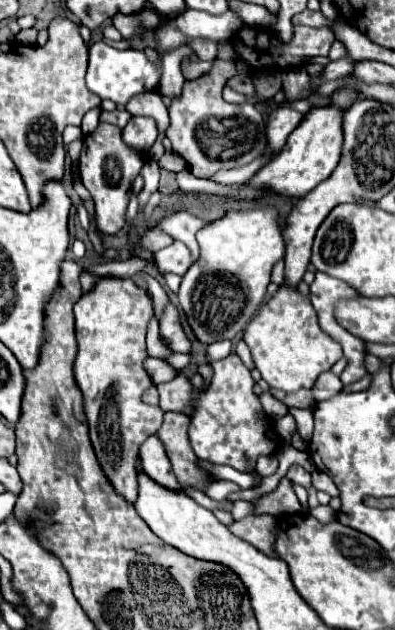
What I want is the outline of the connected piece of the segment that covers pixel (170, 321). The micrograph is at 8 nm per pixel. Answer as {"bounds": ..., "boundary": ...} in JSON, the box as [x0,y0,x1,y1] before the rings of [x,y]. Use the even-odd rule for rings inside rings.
{"bounds":[159,304,191,352],"boundary":[[[167,304],[165,314],[159,320],[161,328],[161,338],[167,342],[167,346],[173,352],[189,352],[191,350],[191,340],[187,338],[183,326],[181,326],[181,314],[173,304]]]}

